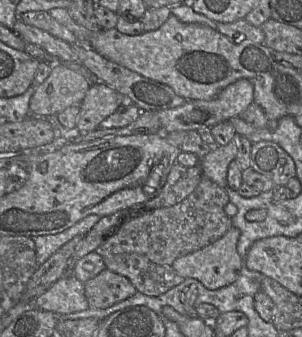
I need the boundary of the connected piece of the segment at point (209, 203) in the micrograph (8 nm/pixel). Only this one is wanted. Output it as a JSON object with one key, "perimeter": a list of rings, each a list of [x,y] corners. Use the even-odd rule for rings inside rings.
{"perimeter":[[[202,175],[201,180],[192,193],[181,202],[163,208],[142,211],[130,215],[112,234],[105,237],[96,250],[101,256],[105,254],[137,253],[146,256],[159,265],[171,265],[175,259],[199,250],[222,237],[232,226],[231,218],[225,213],[225,205],[229,203],[227,190]]]}

